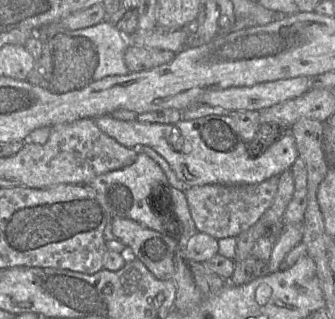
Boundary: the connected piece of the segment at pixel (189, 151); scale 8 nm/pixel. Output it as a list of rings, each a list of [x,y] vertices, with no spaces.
[[[228,114],[188,121],[181,119],[175,124],[121,121],[111,115],[100,116],[93,121],[104,134],[126,148],[152,148],[168,162],[178,179],[188,188],[207,184],[258,184],[290,169],[299,157],[289,129],[262,154],[251,156],[247,144],[239,136],[236,125]]]

